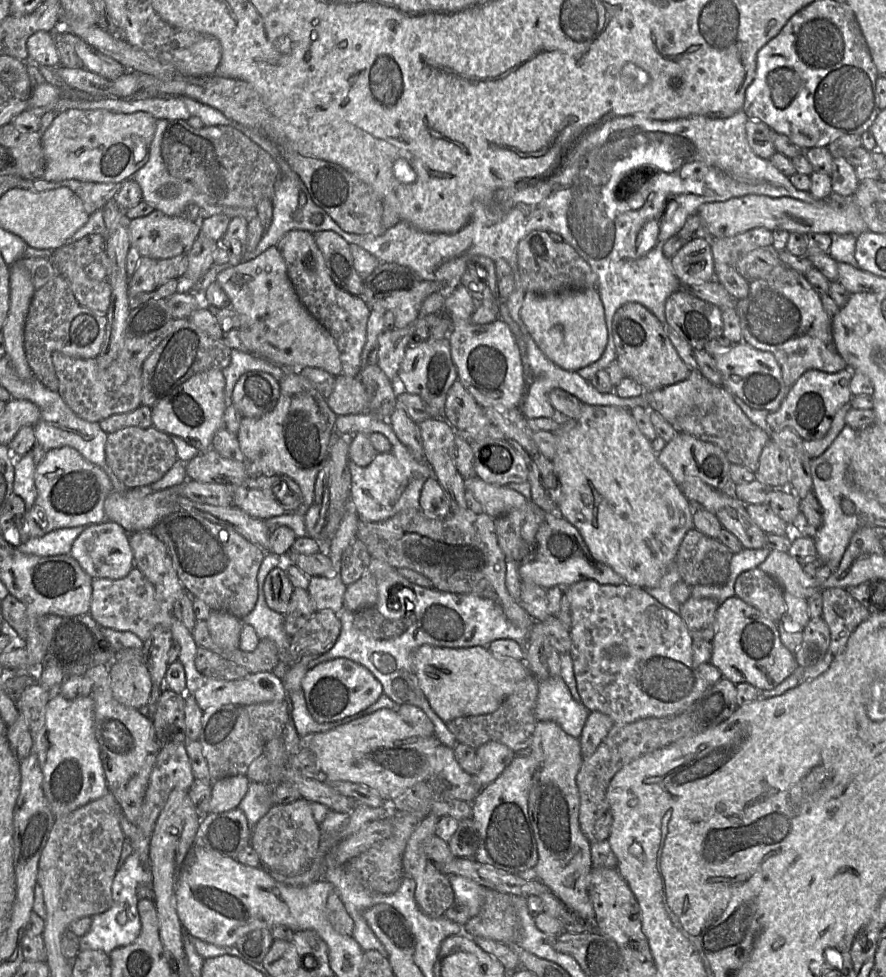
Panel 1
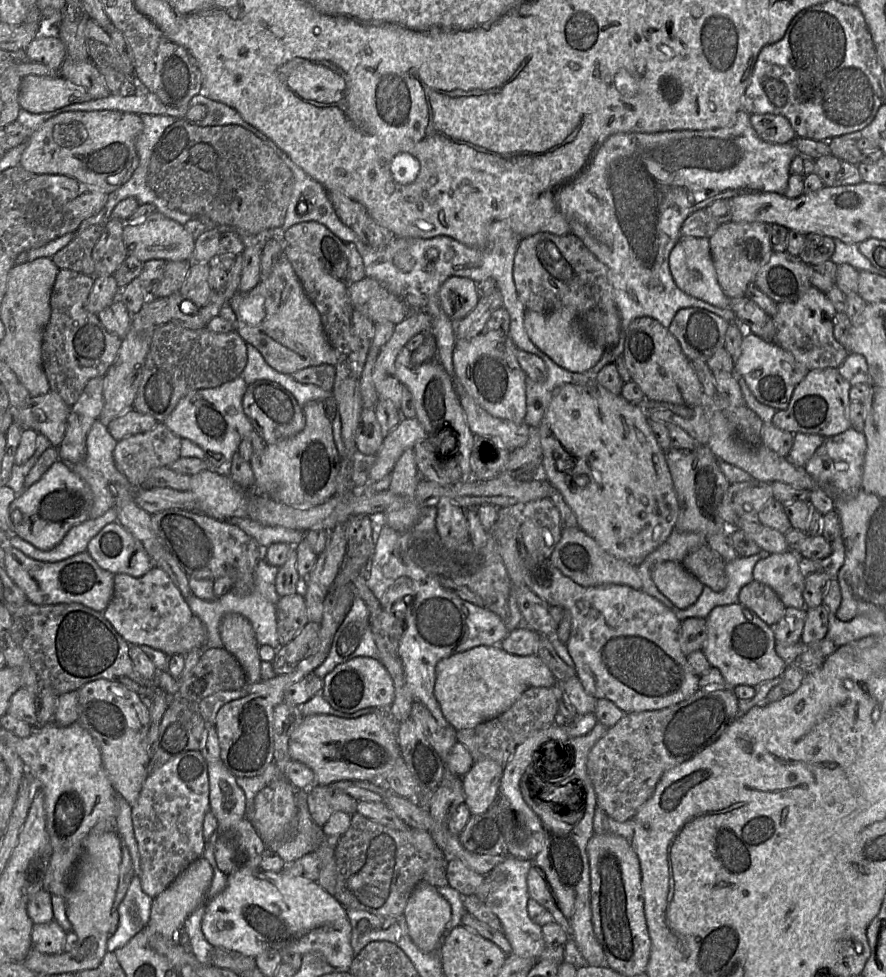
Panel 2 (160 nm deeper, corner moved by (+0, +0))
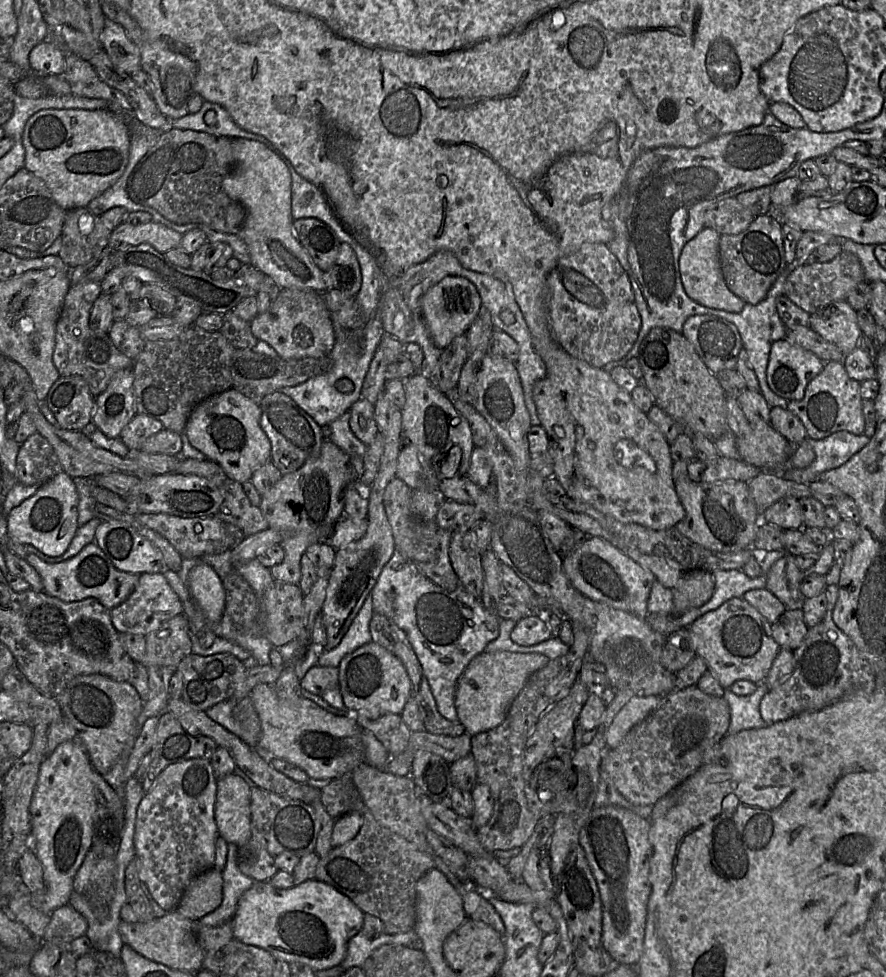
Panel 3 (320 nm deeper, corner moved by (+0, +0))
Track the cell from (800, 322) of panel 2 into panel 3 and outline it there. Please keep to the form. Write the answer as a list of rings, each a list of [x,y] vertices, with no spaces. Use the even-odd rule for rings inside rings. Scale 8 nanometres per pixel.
[[[846,301],[828,303],[826,306],[822,306],[816,312],[810,314],[809,328],[825,340],[835,344],[842,351],[843,358],[856,348],[857,340],[862,335],[858,325],[857,311]]]

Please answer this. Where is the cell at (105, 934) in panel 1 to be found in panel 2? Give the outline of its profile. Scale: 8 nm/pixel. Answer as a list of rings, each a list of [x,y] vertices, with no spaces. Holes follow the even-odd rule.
[[[135,874],[129,888],[120,903],[117,912],[119,924],[115,933],[107,942],[107,950],[115,950],[125,946],[148,923],[153,898],[147,895],[141,886],[140,878]]]

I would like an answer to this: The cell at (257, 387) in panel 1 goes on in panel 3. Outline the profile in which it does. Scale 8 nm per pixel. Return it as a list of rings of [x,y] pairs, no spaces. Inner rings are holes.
[[[281,391],[266,395],[259,403],[262,410],[260,426],[271,442],[271,461],[282,475],[299,469],[308,459],[316,458],[321,452],[324,436],[321,427],[295,401]]]

